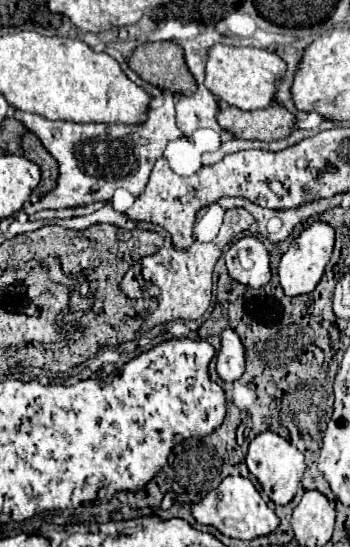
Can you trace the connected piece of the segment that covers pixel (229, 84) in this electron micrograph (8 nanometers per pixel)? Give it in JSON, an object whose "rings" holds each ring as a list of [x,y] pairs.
{"rings":[[[216,44],[208,52],[206,62],[206,88],[220,100],[240,110],[258,110],[274,104],[276,84],[284,78],[286,62],[272,50],[260,48],[236,48]]]}

